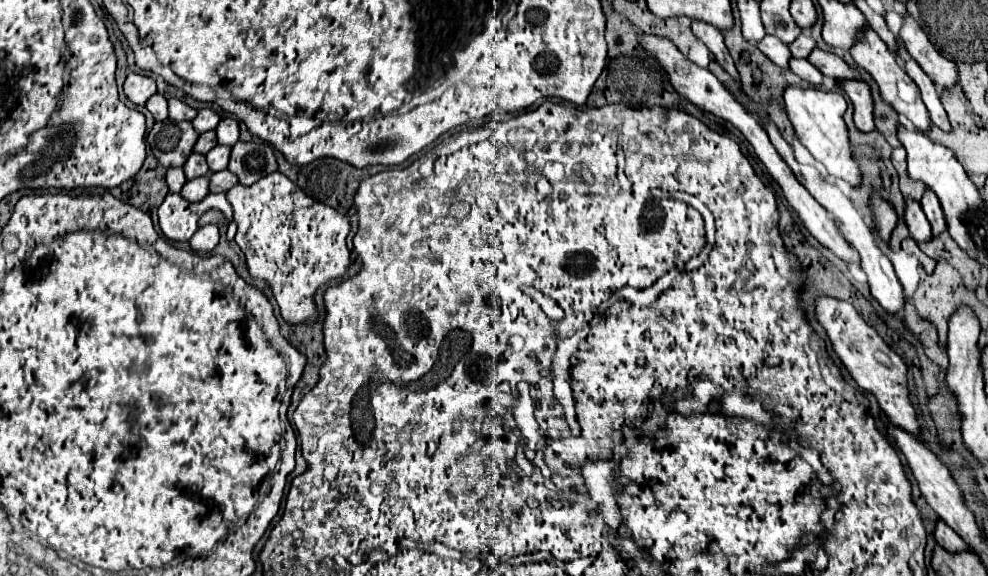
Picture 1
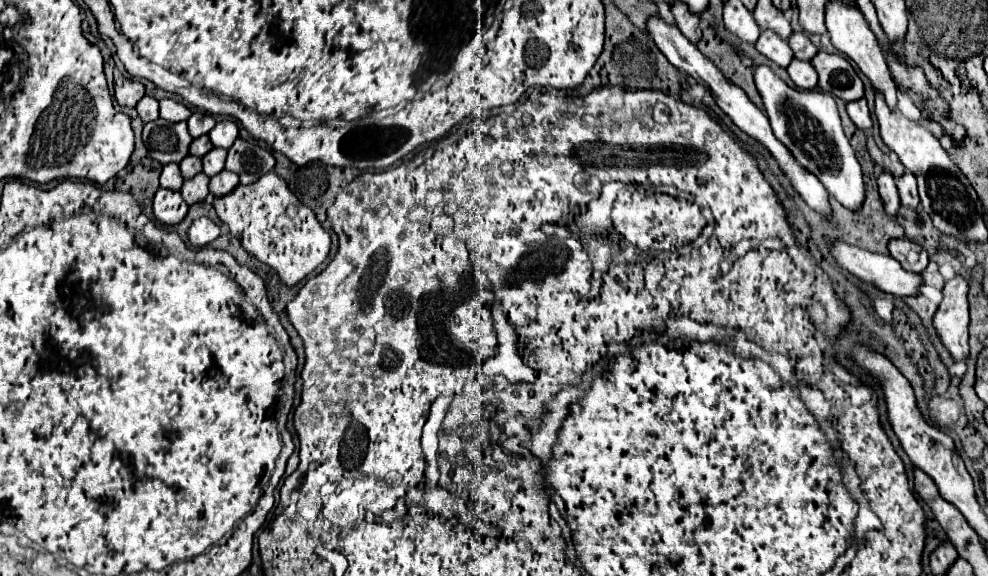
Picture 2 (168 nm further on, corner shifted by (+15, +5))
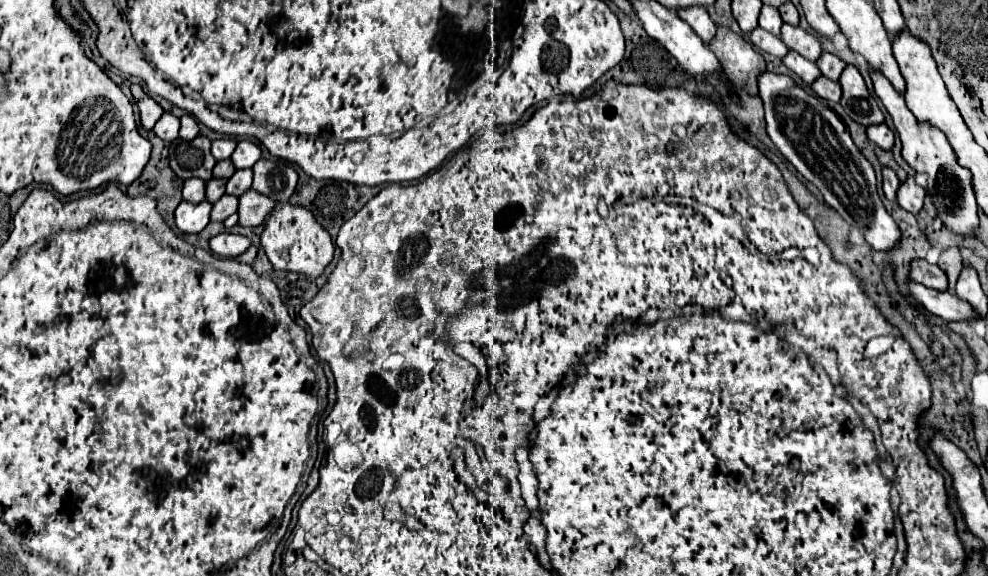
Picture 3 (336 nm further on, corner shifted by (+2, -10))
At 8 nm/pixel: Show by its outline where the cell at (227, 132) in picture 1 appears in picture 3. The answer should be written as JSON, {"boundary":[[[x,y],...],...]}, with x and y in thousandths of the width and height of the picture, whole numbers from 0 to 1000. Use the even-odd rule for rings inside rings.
{"boundary":[[[242,245],[234,280],[238,283],[240,293],[254,293],[262,276],[264,276],[264,259],[256,245]]]}

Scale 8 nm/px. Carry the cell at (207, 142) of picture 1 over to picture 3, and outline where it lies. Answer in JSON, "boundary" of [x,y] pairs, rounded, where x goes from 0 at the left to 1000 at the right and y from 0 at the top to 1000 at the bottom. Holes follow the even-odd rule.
{"boundary":[[[222,280],[220,283],[220,290],[216,293],[216,304],[218,307],[224,307],[224,311],[232,311],[236,300],[238,300],[240,293],[238,293],[238,286],[236,286],[236,280]]]}

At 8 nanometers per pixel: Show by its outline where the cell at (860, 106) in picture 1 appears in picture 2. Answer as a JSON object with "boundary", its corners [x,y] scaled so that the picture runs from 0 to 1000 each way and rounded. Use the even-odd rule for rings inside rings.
{"boundary":[[[877,170],[858,177],[858,181],[856,181],[856,194],[858,194],[860,208],[862,208],[870,226],[877,226],[877,222],[883,219],[881,194],[879,194],[879,184],[877,184]]]}

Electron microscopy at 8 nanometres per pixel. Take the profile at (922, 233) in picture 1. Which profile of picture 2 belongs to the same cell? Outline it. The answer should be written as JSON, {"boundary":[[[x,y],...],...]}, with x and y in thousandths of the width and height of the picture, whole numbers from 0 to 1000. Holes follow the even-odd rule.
{"boundary":[[[893,299],[889,309],[889,330],[891,330],[891,344],[895,351],[895,365],[901,378],[909,375],[911,365],[911,340],[909,340],[909,326],[907,326],[907,313],[901,299]]]}

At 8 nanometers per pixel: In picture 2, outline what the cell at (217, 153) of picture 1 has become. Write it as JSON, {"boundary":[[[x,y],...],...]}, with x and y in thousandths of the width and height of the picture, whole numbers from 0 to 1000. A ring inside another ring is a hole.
{"boundary":[[[215,257],[213,264],[209,264],[206,274],[204,274],[206,302],[217,306],[219,299],[223,299],[227,292],[227,271],[229,271],[229,260],[227,257]]]}

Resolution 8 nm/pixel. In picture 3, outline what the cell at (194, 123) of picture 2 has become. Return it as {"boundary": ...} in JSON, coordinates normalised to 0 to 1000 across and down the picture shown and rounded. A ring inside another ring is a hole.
{"boundary":[[[220,241],[220,245],[216,245],[214,262],[220,280],[226,280],[226,276],[234,276],[238,255],[240,255],[238,241]]]}

